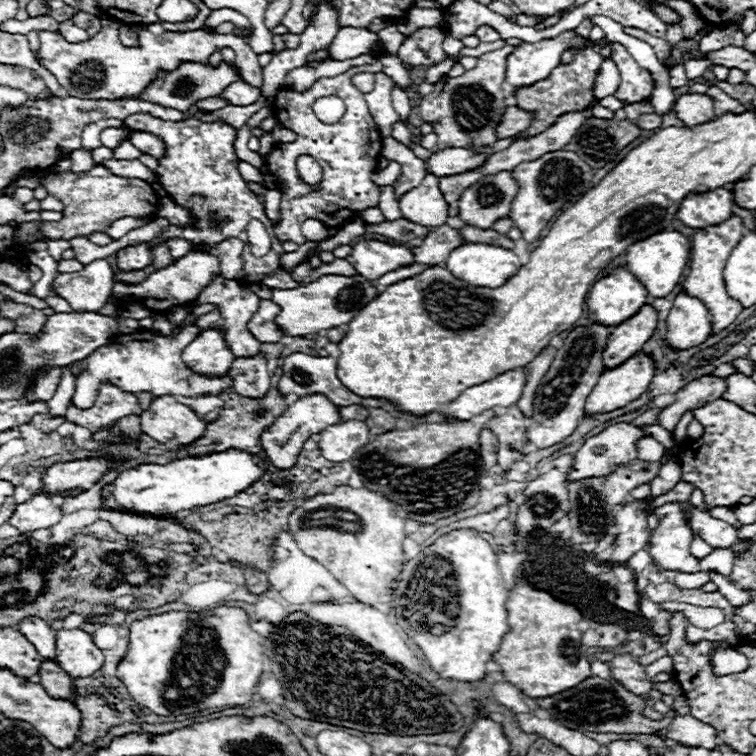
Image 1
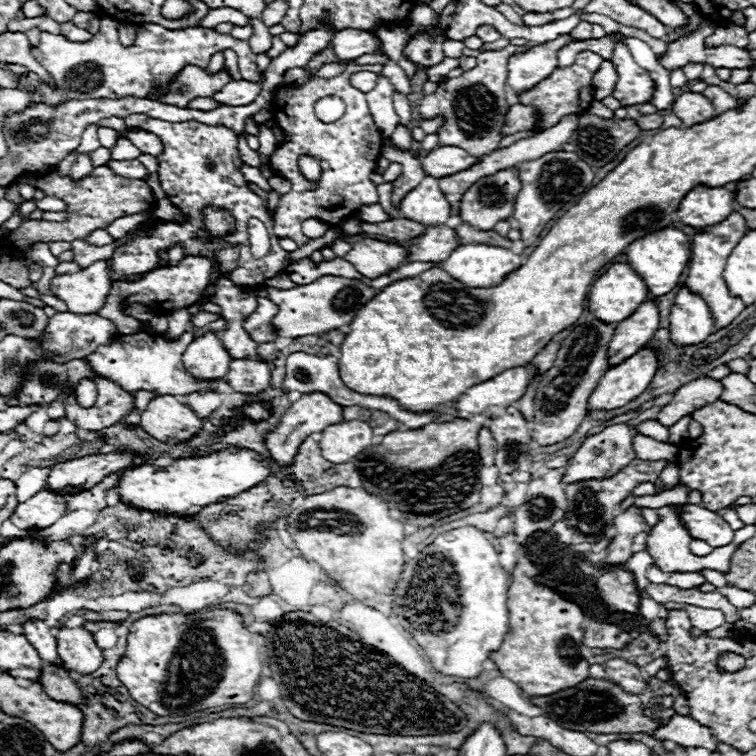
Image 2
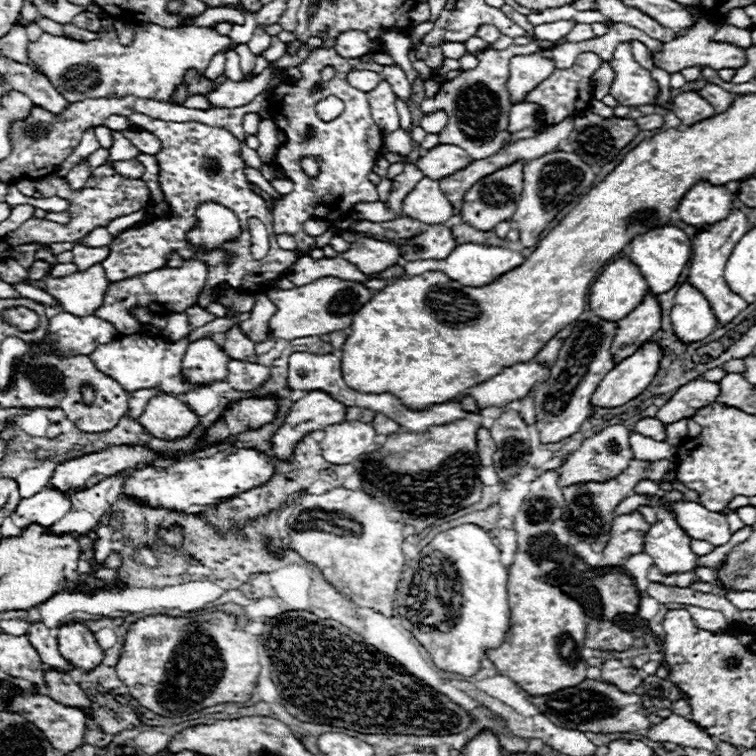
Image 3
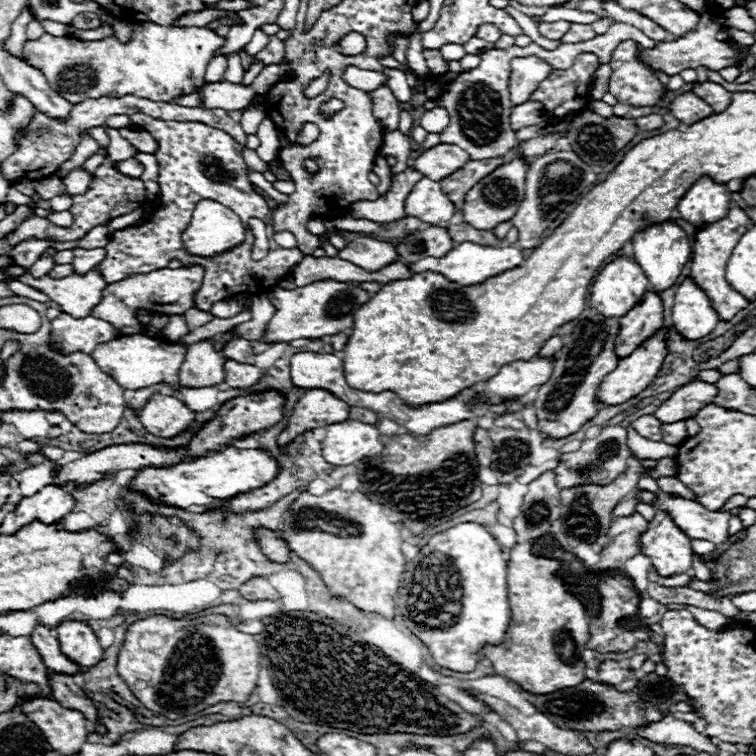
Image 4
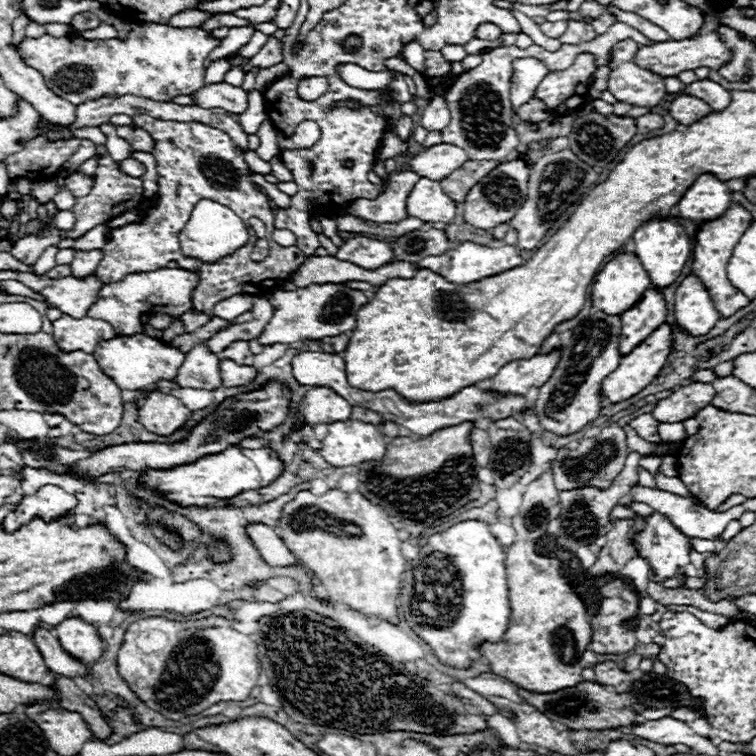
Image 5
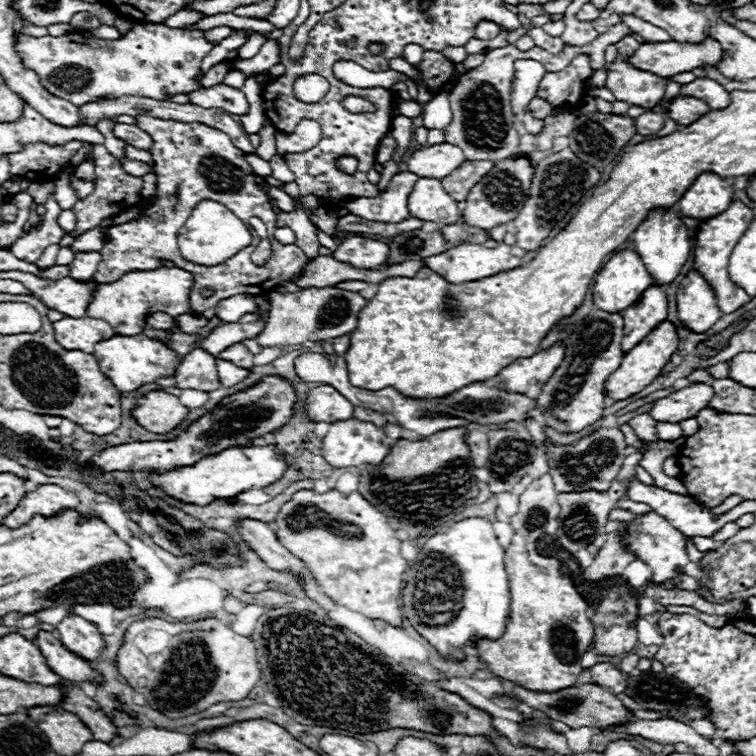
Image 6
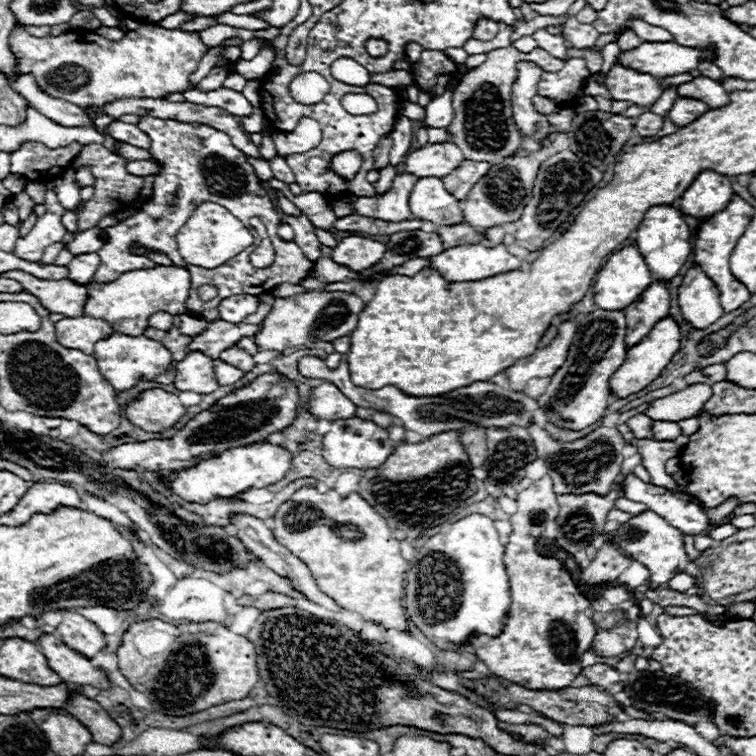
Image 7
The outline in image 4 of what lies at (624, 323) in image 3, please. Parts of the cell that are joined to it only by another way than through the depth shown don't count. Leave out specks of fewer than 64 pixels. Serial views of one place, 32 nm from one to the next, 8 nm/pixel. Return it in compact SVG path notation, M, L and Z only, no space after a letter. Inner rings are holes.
M656 292L644 294L644 302L630 310L624 318L620 318L620 332L616 338L616 356L626 358L630 356L644 340L648 340L656 330L662 328L664 308L662 300Z

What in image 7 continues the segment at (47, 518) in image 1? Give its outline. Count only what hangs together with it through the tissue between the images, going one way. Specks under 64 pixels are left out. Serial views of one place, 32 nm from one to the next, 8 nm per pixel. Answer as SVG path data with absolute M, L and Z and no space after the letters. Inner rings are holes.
M38 482L24 494L24 498L12 510L12 514L18 524L24 524L36 512L50 514L58 506L78 508L78 504L80 504L80 496L74 488L62 486L58 482Z

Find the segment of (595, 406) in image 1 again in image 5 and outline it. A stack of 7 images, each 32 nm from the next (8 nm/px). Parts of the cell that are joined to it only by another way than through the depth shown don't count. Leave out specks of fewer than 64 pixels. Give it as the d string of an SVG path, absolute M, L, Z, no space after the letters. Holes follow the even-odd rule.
M662 324L640 346L636 346L636 350L632 350L632 354L624 356L620 360L620 366L612 374L608 374L608 378L604 378L600 396L604 400L608 400L610 404L624 402L624 400L636 396L640 390L644 390L656 378L656 374L662 370L670 352L672 352L672 328L668 324Z

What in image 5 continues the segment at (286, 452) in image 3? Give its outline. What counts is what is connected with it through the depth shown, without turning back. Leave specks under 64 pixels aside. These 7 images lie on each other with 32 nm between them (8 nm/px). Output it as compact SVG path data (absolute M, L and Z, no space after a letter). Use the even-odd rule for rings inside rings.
M310 388L298 404L298 424L316 426L350 418L352 406L328 388Z

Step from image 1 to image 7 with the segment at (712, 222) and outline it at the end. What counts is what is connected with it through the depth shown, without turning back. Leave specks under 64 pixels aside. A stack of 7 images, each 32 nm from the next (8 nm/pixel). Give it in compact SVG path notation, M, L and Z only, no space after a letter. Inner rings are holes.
M704 170L688 186L688 190L676 200L676 208L684 216L694 216L698 220L722 212L734 196L730 180L716 174L714 170Z

